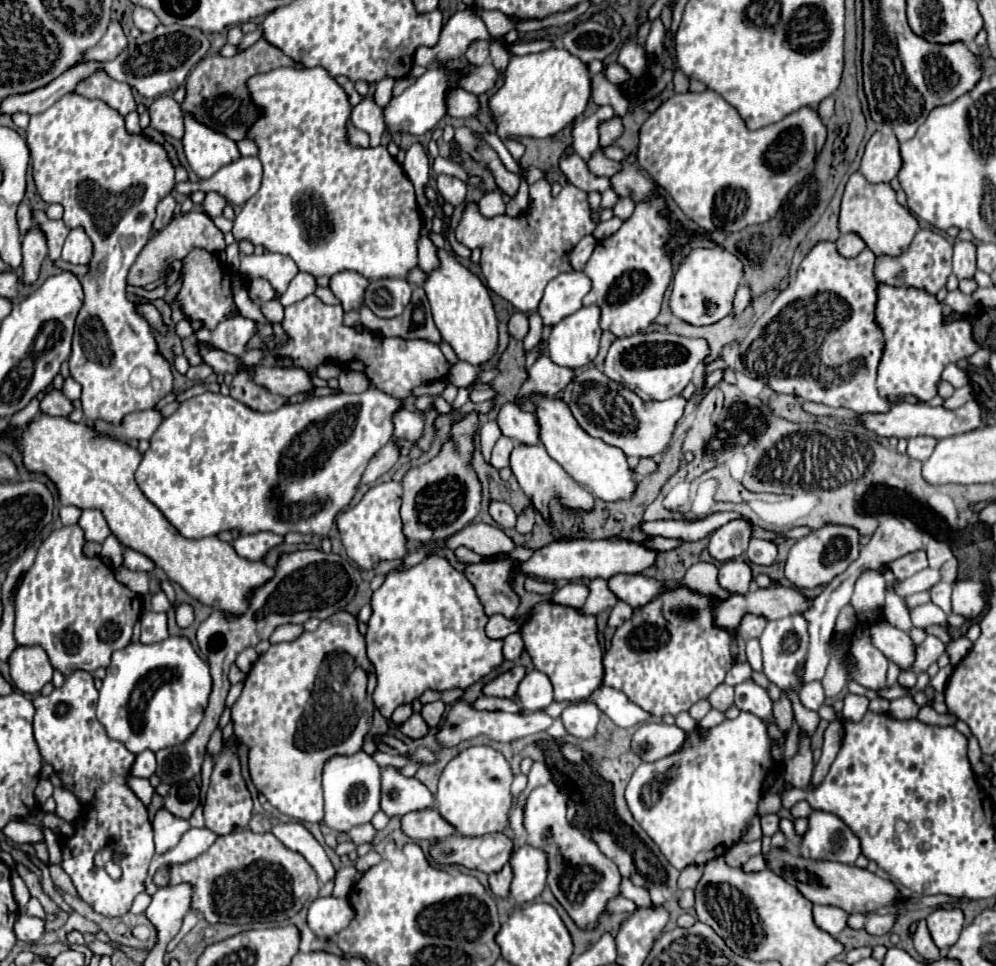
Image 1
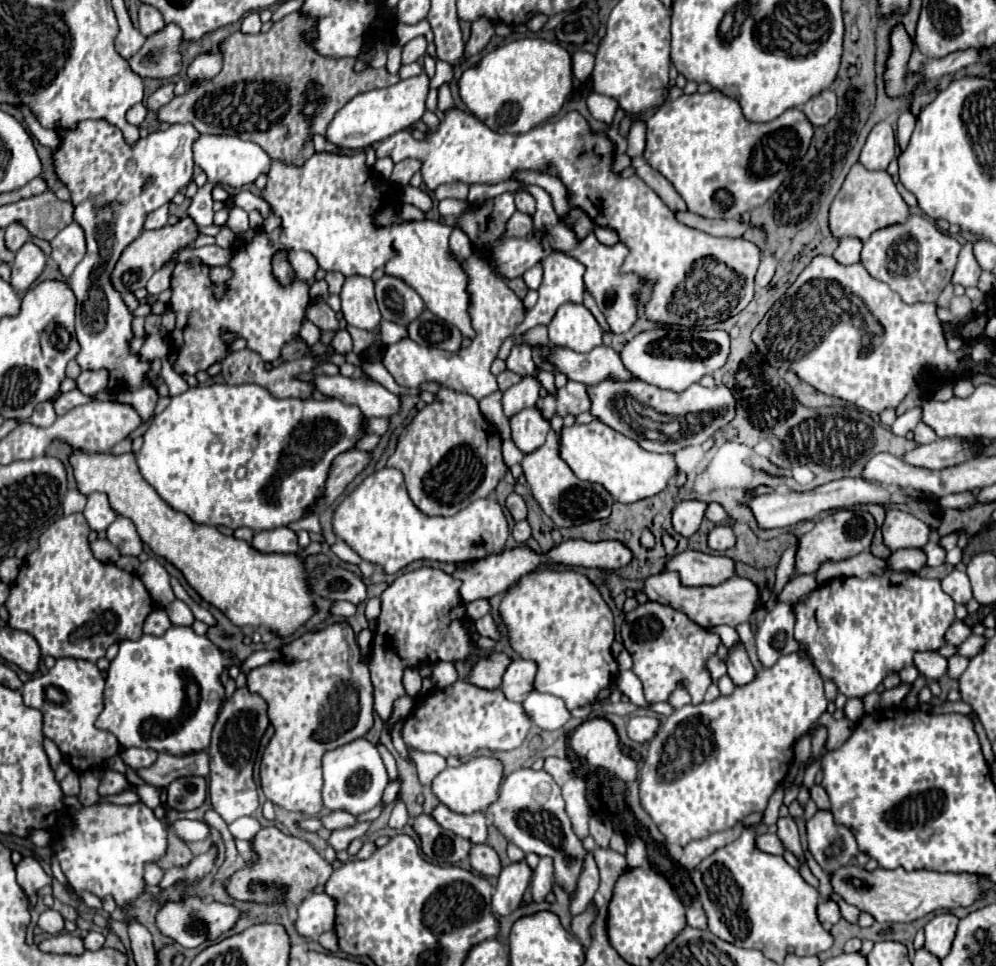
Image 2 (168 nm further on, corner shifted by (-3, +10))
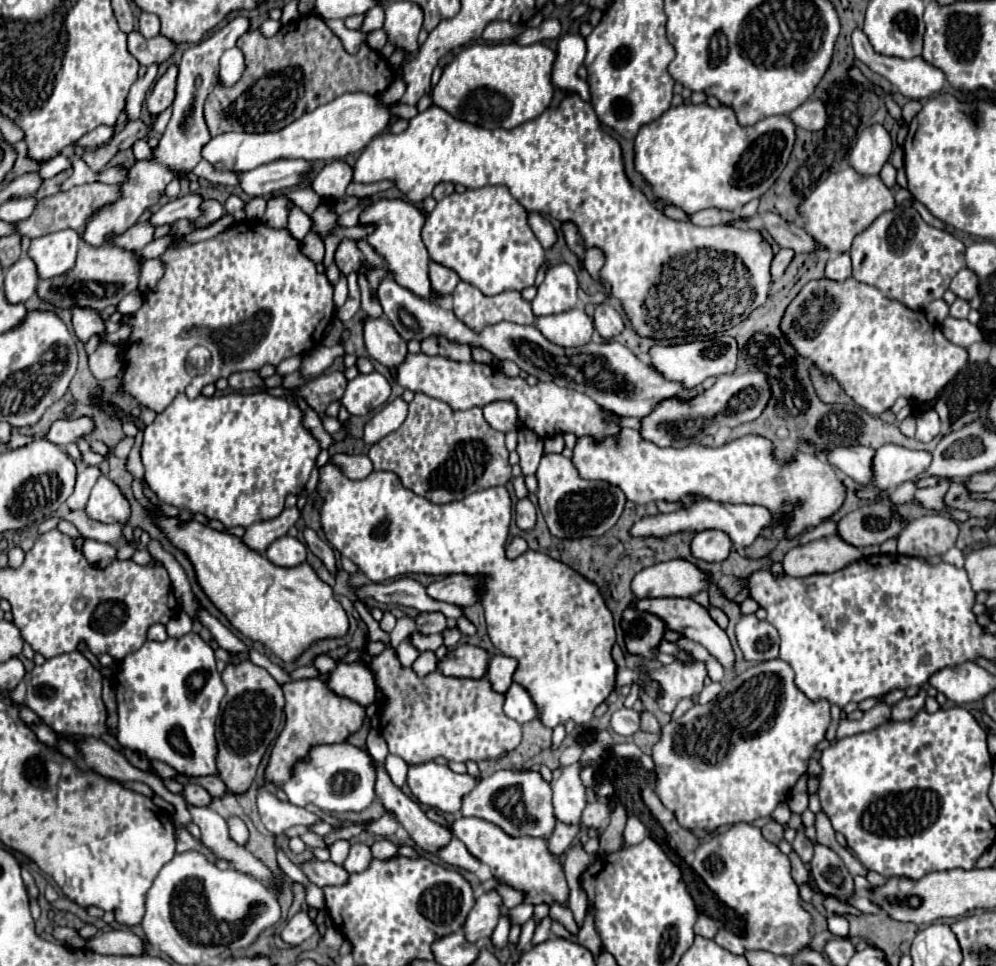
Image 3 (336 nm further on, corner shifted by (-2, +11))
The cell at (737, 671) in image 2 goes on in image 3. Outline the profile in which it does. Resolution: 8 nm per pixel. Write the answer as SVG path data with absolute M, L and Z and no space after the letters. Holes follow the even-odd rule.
M651 598L651 600L639 600L637 602L637 610L649 612L649 614L661 618L665 622L667 630L679 632L679 634L687 636L689 640L695 640L695 642L703 644L719 660L719 664L723 668L731 668L733 666L733 650L731 650L727 634L711 620L709 612L703 606L699 606L697 602L693 602L691 598Z

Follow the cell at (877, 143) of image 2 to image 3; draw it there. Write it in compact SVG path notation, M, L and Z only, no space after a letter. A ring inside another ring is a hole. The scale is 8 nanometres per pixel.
M881 124L865 128L849 154L849 164L861 176L875 176L881 172L883 164L891 154L891 136Z

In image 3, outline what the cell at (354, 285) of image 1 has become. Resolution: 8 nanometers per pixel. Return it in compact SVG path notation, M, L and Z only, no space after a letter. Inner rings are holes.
M385 318L365 320L365 346L369 356L387 368L397 368L407 358L407 342Z

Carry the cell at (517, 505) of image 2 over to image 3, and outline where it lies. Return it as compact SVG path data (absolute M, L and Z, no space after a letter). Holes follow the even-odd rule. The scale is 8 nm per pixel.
M523 498L517 502L517 526L521 530L533 530L535 528L535 522L537 522L537 512L535 512L535 506L531 504L531 500Z

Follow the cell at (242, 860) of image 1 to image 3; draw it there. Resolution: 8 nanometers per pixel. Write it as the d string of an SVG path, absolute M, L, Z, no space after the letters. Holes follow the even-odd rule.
M307 862L301 866L305 876L319 888L325 886L339 886L349 880L349 872L343 866L337 866L333 862Z

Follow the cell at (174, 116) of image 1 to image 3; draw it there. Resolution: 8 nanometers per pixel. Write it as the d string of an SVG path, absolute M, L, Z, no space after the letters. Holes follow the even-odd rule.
M171 64L167 68L167 72L157 80L157 84L153 86L149 98L147 98L147 110L149 114L155 118L161 112L165 112L175 98L175 82L177 82L177 66Z

